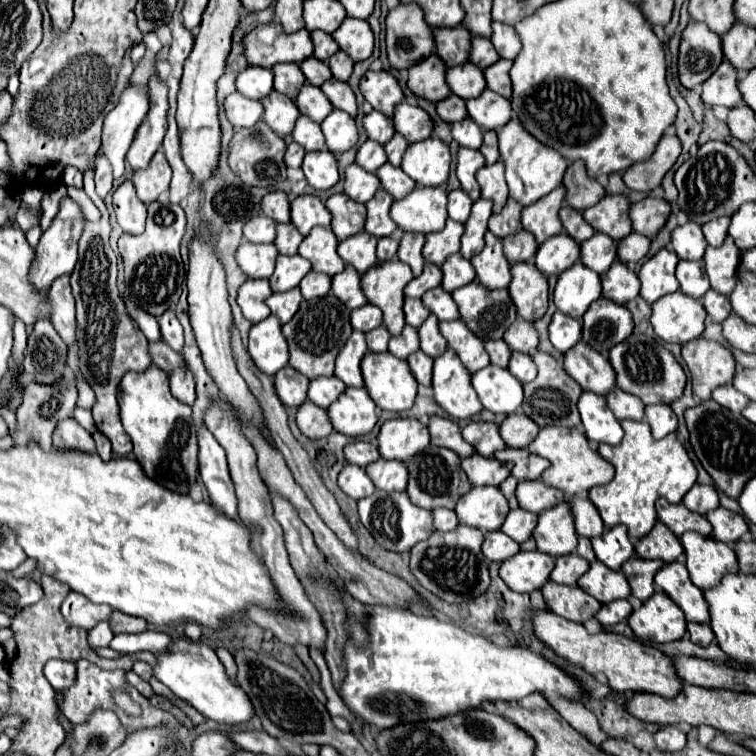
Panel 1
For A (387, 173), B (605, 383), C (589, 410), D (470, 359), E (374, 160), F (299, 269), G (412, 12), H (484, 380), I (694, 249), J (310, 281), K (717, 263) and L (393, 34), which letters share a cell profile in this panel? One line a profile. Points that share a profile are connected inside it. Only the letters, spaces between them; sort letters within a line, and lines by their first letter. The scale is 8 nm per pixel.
A
B
C
D
E
F
G L
H
I
J
K

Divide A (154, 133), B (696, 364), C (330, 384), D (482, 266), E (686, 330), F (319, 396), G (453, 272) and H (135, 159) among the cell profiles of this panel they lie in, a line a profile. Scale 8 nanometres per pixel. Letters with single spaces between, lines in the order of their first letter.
A H
B
C F
D
E
G

